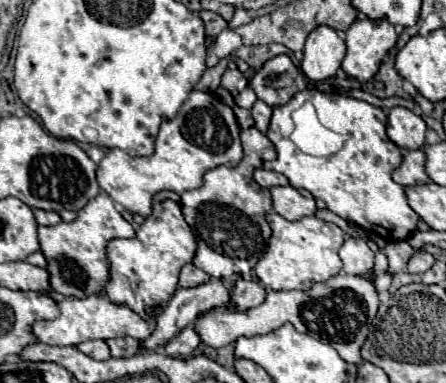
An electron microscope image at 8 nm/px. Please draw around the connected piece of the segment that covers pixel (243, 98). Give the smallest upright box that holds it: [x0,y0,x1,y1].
[236,86,258,110]

